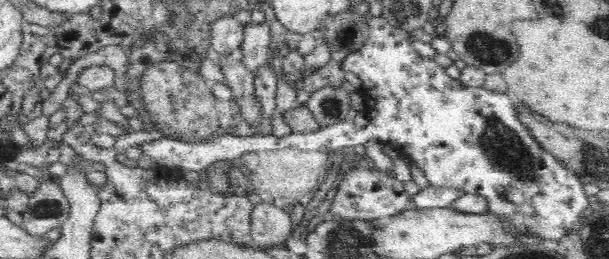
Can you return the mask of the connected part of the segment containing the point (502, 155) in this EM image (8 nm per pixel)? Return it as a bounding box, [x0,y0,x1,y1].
[276,16,589,242]

